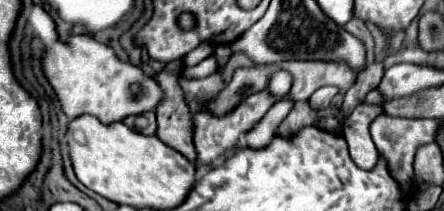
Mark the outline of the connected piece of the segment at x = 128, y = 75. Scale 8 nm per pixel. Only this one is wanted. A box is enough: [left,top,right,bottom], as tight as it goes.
[41,34,161,124]

